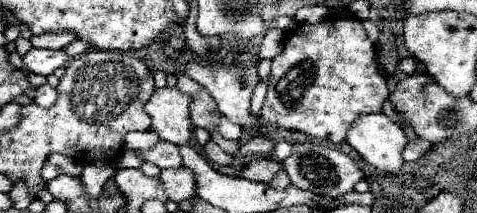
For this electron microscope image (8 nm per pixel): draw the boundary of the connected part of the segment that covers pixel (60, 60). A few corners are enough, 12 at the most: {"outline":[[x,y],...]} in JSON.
{"outline":[[32,48],[24,54],[24,68],[50,76],[66,66],[64,50]]}

